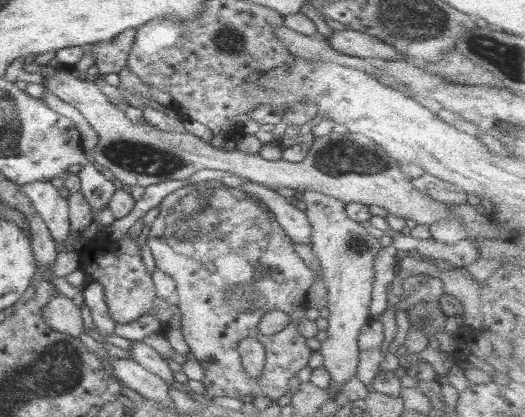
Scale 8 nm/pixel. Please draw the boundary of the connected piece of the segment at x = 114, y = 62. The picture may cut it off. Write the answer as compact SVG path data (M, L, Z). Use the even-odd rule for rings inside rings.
M131 27L114 36L111 41L102 41L90 45L81 45L84 53L91 53L94 63L103 74L120 73L127 65L136 27Z

